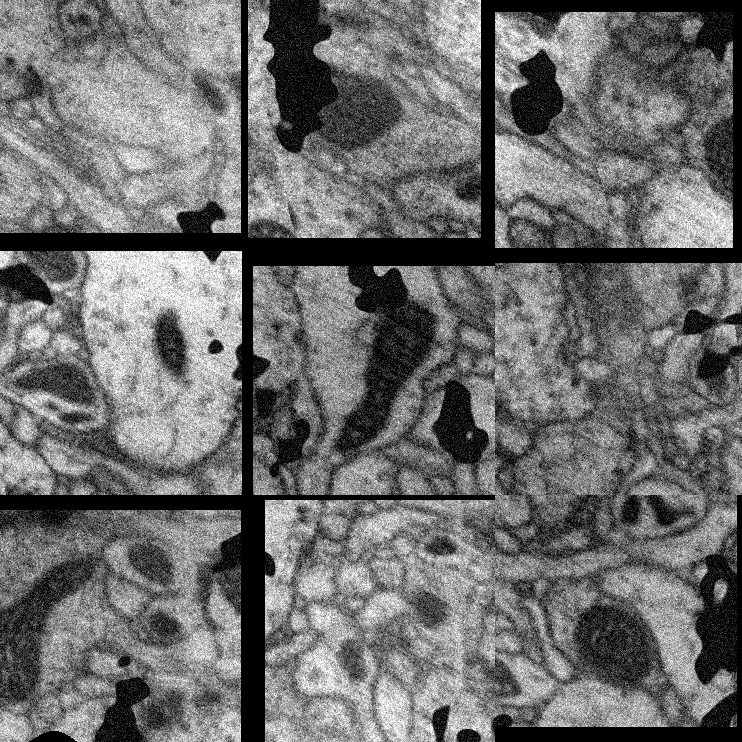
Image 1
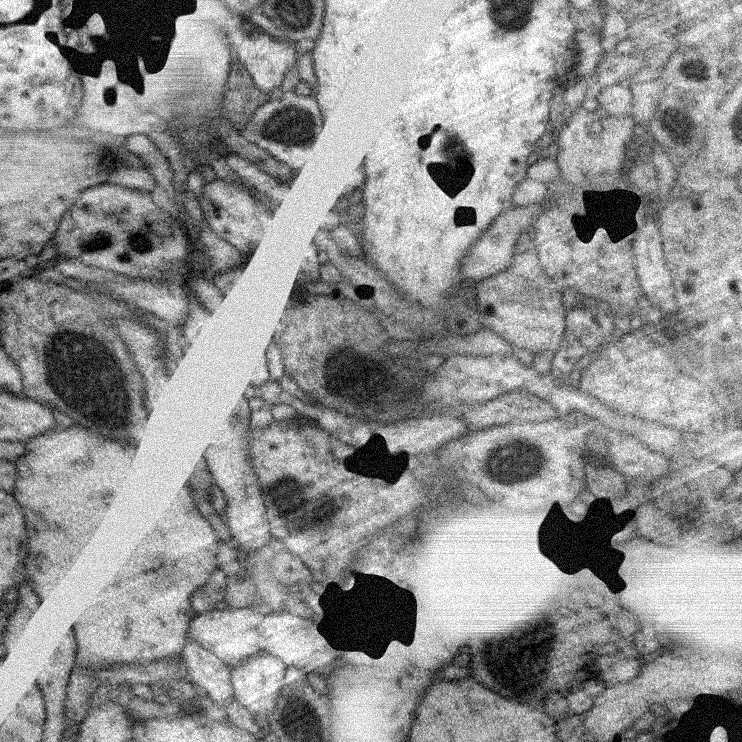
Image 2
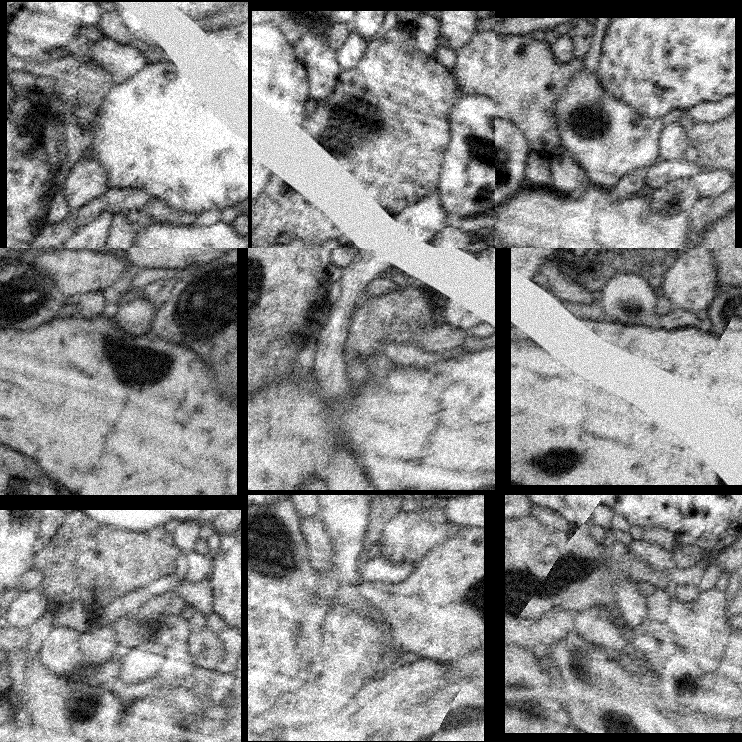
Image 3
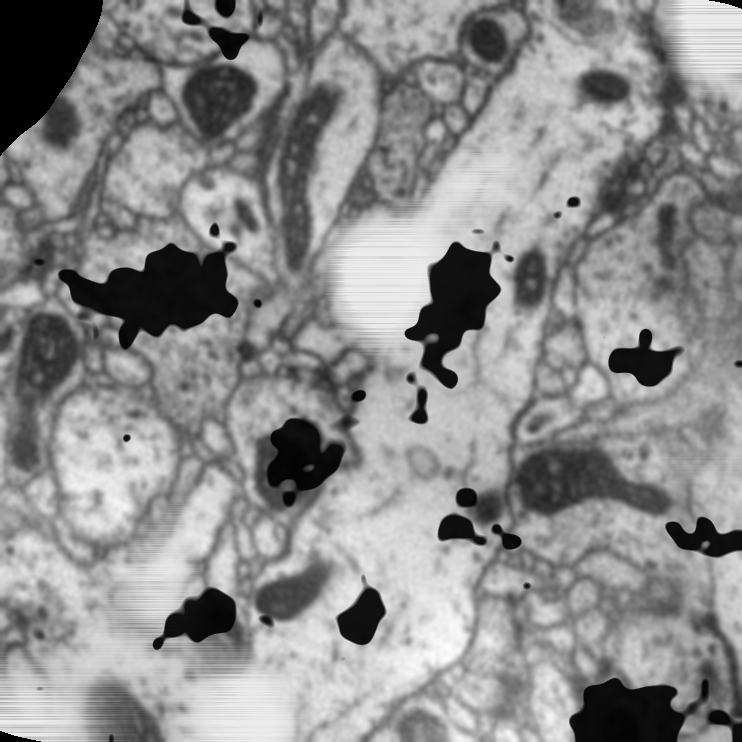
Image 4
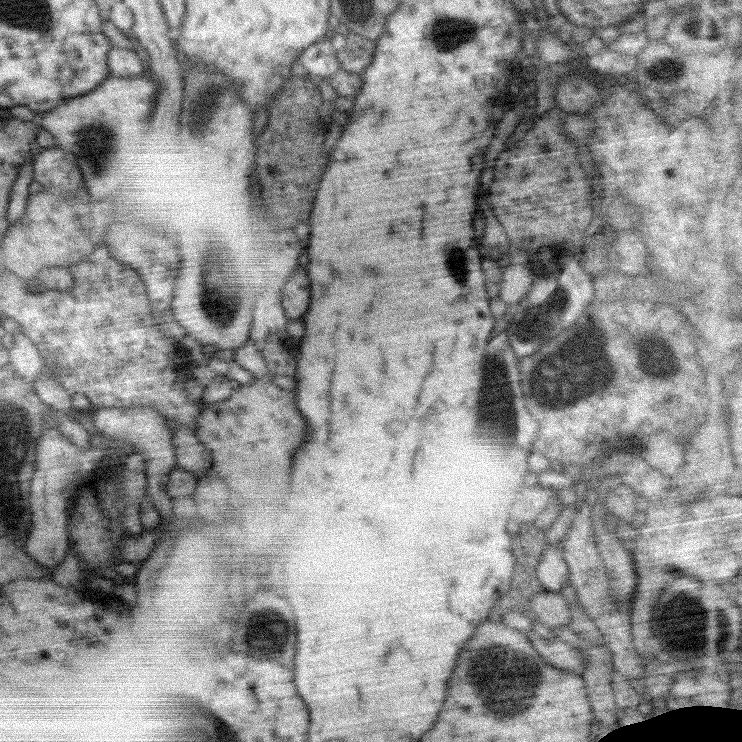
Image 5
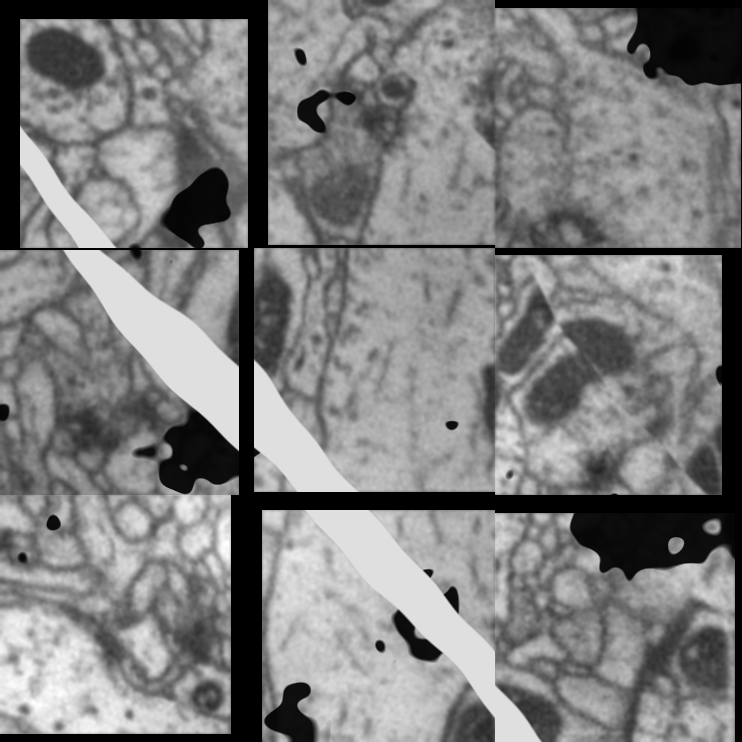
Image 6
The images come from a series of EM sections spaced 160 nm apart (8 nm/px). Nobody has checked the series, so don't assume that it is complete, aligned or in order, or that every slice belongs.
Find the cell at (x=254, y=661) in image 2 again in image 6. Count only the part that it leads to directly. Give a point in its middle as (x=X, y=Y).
(x=189, y=506)

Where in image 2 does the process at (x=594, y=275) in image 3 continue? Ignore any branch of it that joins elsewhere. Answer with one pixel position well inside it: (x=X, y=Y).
(x=241, y=97)

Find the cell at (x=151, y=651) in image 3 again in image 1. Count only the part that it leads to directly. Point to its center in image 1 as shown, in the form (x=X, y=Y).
(x=128, y=599)

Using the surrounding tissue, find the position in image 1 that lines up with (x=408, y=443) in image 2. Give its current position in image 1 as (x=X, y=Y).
(x=371, y=158)

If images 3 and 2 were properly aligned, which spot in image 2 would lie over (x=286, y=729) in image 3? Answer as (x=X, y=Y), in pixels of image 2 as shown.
(x=717, y=434)

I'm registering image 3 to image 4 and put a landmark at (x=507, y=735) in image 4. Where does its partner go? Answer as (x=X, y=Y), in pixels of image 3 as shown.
(x=38, y=601)

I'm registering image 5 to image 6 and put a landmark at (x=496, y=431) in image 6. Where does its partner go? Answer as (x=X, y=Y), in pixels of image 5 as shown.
(x=510, y=394)

